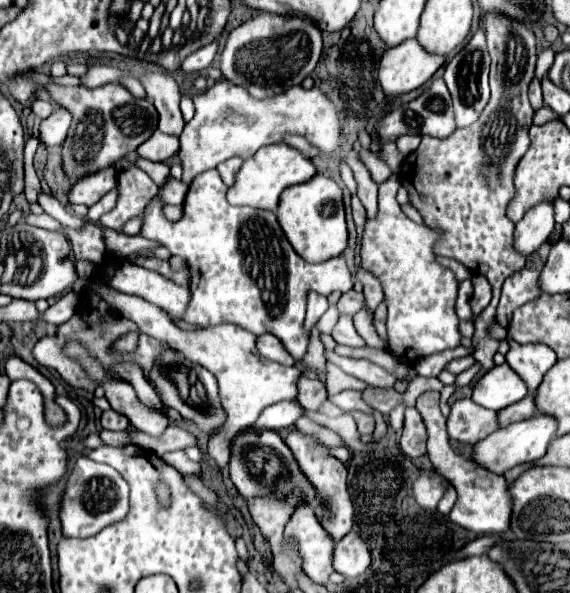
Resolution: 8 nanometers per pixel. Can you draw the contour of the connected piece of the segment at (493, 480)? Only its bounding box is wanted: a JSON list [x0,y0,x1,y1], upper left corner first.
[440,456,510,534]

